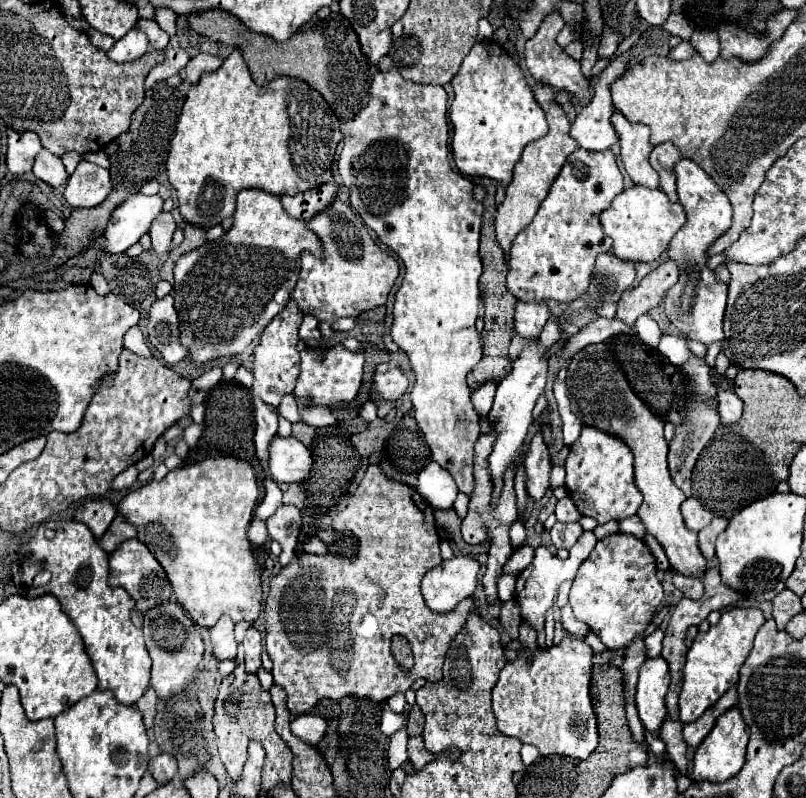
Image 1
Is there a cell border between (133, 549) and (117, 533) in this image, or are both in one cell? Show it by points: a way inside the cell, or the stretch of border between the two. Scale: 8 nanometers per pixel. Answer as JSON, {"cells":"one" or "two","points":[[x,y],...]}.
{"cells":"two","points":[[110,554],[118,550],[118,548],[124,542],[127,542],[129,539],[136,538]]}

